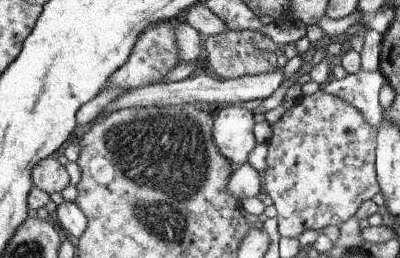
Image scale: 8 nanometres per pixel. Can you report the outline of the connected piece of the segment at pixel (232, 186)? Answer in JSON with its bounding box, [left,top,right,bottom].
[225,162,262,202]

